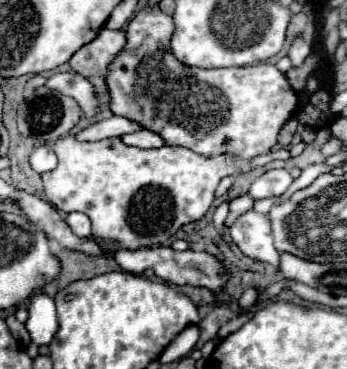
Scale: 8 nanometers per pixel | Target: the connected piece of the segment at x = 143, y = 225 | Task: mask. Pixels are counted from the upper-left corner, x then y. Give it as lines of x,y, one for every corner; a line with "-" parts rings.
72,135
60,137
52,145
56,157
58,157
58,167
42,173
42,185
48,201
64,213
80,211
86,213
92,221
92,237
104,247
114,253
114,249
144,249
144,247
158,247
164,245
180,227
186,223
198,221
206,215
214,201
214,191
226,175
236,175
242,169
264,165
270,159
288,159
288,151
274,151
270,157
258,157
250,165
246,161
232,161
228,155
222,157
202,157
186,147
170,147
164,145
160,149
140,149
140,147
130,147
122,143
120,137
108,137
102,141
78,141

